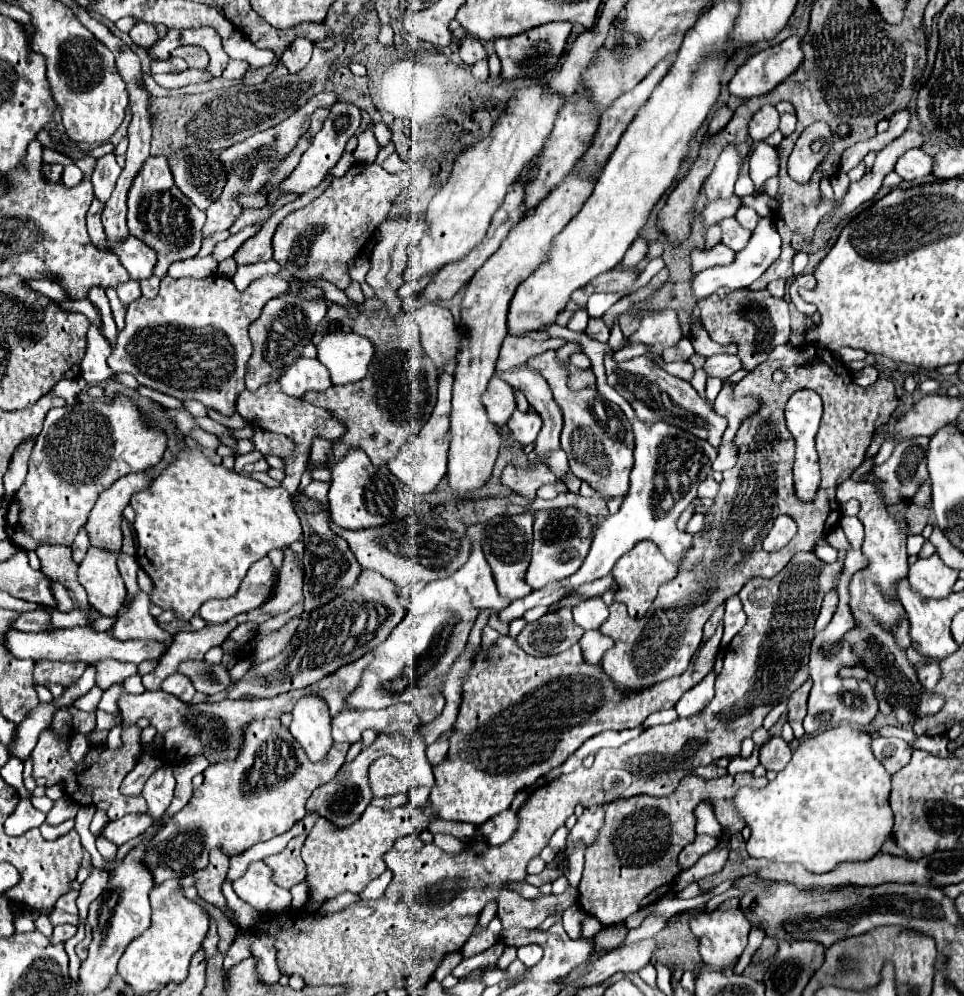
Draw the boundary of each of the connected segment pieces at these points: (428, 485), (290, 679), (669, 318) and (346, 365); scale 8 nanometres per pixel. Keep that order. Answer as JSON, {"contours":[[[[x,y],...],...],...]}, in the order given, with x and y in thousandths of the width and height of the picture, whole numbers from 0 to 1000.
{"contours":[[[[459,374],[454,379],[454,403],[452,409],[444,421],[444,425],[432,435],[413,455],[409,463],[402,465],[402,471],[421,485],[427,493],[440,497],[448,495],[456,481],[463,477],[463,463],[465,463],[465,431],[467,431],[467,403],[469,403],[469,385],[471,379],[465,374]]],[[[376,573],[367,591],[357,593],[332,613],[315,615],[309,638],[303,640],[301,648],[297,648],[284,662],[259,672],[241,692],[239,702],[251,702],[255,698],[284,700],[288,696],[320,690],[400,644],[402,636],[415,626],[419,615],[421,611],[413,603],[411,587],[390,573]]],[[[689,312],[683,316],[670,318],[660,334],[652,339],[654,346],[666,342],[670,352],[678,358],[687,358],[689,350],[699,348],[707,340],[703,318],[699,312]]],[[[346,332],[336,336],[330,346],[330,362],[342,372],[346,387],[369,385],[380,379],[388,360],[388,344],[369,334]]]]}

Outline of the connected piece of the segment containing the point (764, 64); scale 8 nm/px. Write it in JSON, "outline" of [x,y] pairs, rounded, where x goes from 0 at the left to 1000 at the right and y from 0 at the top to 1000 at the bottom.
{"outline":[[[817,37],[805,47],[780,55],[759,77],[755,89],[759,95],[778,99],[799,93],[807,81],[813,81],[832,63],[830,37]]]}

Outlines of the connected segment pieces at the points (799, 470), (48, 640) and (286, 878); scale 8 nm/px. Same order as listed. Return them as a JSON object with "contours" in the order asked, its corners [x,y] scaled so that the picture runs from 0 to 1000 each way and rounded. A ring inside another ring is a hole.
{"contours":[[[[830,391],[815,405],[815,427],[826,441],[826,465],[824,465],[824,489],[830,503],[842,503],[844,495],[849,495],[851,473],[849,473],[849,457],[845,450],[852,418],[854,415],[853,401],[842,391]]],[[[75,630],[75,632],[60,632],[54,636],[23,636],[12,632],[12,636],[6,636],[6,648],[15,660],[21,662],[52,662],[52,664],[108,664],[108,662],[120,662],[120,664],[137,664],[145,666],[149,662],[162,662],[170,654],[168,646],[156,646],[145,642],[135,644],[122,644],[112,636],[98,636],[93,630]]],[[[309,838],[290,856],[274,862],[274,866],[284,874],[286,889],[290,889],[295,893],[303,893],[307,887],[316,884],[318,872],[311,860],[311,852],[313,852],[317,841],[317,838]]]]}

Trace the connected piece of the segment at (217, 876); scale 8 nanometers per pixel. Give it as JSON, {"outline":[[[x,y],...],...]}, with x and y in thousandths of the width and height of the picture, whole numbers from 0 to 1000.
{"outline":[[[220,852],[217,856],[216,870],[207,872],[201,877],[203,883],[203,893],[205,899],[210,903],[214,903],[216,907],[226,909],[230,915],[234,915],[241,923],[243,929],[247,929],[243,925],[243,919],[239,917],[239,913],[234,911],[234,903],[230,899],[230,887],[234,883],[238,873],[238,860],[230,856],[230,852]]]}

